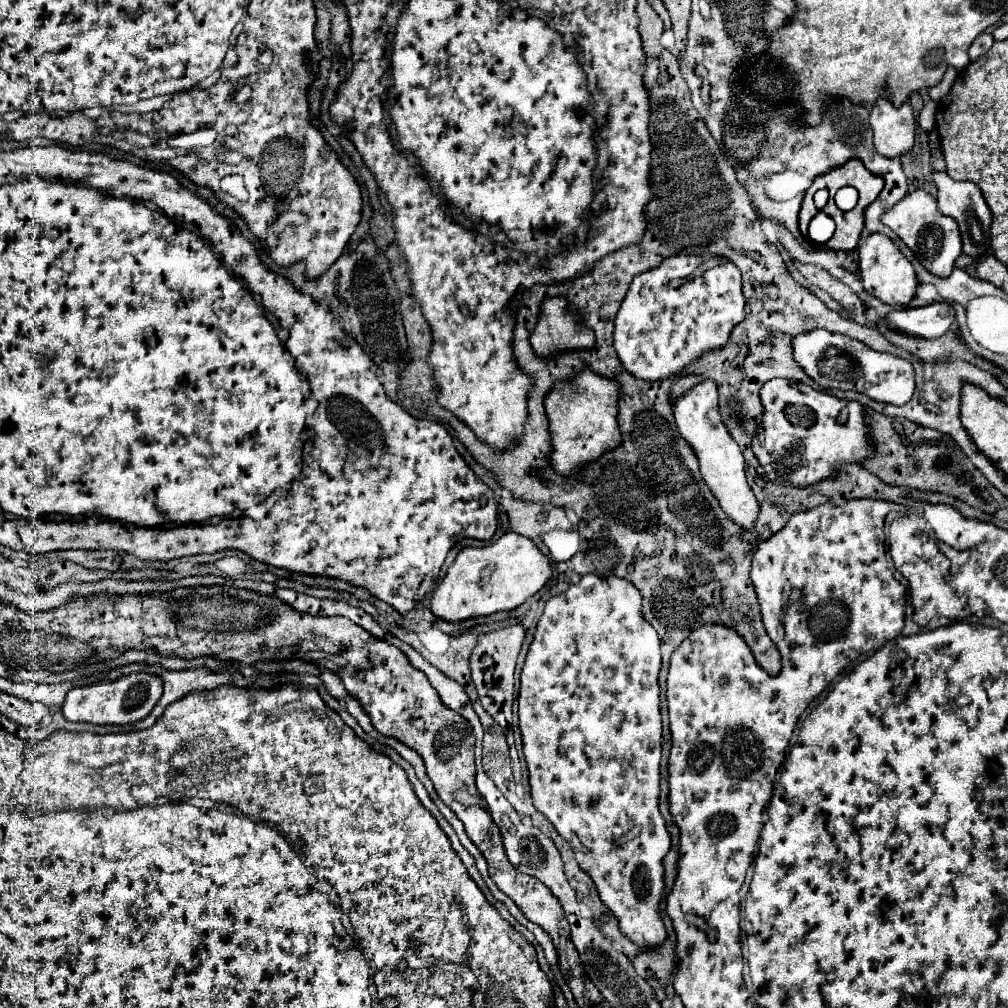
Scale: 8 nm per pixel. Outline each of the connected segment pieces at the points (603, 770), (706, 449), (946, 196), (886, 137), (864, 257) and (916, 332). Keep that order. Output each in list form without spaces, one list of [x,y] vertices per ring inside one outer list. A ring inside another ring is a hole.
[[[585,574],[579,584],[573,584],[565,594],[553,596],[547,606],[545,614],[537,624],[535,638],[529,646],[525,666],[521,670],[521,688],[519,688],[519,728],[523,742],[523,754],[529,766],[529,784],[533,804],[539,812],[543,812],[549,822],[557,828],[557,832],[573,846],[575,858],[579,866],[593,878],[599,898],[603,904],[617,914],[621,930],[641,946],[657,946],[663,942],[665,926],[659,918],[659,902],[663,894],[663,856],[669,850],[669,832],[665,826],[659,826],[663,820],[659,812],[659,760],[661,760],[661,714],[659,714],[659,668],[661,668],[661,654],[659,654],[659,636],[655,628],[641,616],[641,594],[639,590],[623,578],[615,576],[595,576]]]
[[[701,380],[697,386],[687,390],[685,394],[673,400],[675,422],[681,436],[695,448],[701,474],[713,494],[717,496],[723,512],[735,520],[735,524],[743,528],[751,528],[759,516],[759,504],[745,480],[745,460],[743,452],[737,442],[729,436],[729,430],[719,412],[719,398],[717,398],[717,384],[713,380]]]
[[[935,172],[933,180],[935,180],[935,186],[939,190],[939,194],[937,194],[939,210],[945,216],[951,216],[959,224],[961,238],[963,238],[963,254],[967,254],[971,258],[983,258],[983,256],[987,256],[991,252],[989,230],[991,230],[993,216],[989,212],[989,206],[983,200],[979,188],[975,184],[969,184],[969,182],[955,182],[953,178],[949,178],[947,172]]]
[[[877,100],[871,110],[875,148],[885,158],[899,158],[915,144],[915,116],[909,104],[895,108],[889,100]]]
[[[871,234],[865,242],[859,244],[859,276],[865,292],[889,306],[907,306],[915,296],[917,278],[911,262],[883,234]]]
[[[929,304],[921,308],[901,308],[891,310],[885,316],[899,332],[919,338],[939,338],[951,330],[955,322],[955,312],[949,304]]]

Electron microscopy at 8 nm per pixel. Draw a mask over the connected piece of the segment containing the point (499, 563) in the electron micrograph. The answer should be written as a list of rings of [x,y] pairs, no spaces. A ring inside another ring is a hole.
[[[507,532],[503,534],[497,542],[489,544],[489,546],[481,546],[481,548],[463,548],[457,556],[457,560],[453,562],[453,566],[449,568],[447,576],[443,578],[443,582],[439,584],[439,588],[433,594],[431,600],[431,612],[447,622],[463,622],[469,618],[477,618],[477,616],[489,616],[501,610],[515,610],[519,608],[529,596],[537,594],[553,576],[549,558],[535,546],[533,540],[529,540],[527,536],[515,534],[515,532]]]

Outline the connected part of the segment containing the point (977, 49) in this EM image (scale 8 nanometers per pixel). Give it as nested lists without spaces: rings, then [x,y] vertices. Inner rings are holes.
[[[983,32],[981,36],[977,36],[977,38],[973,40],[971,48],[969,48],[971,60],[977,60],[977,56],[981,56],[983,52],[987,52],[987,50],[991,48],[991,44],[993,44],[993,36],[991,36],[989,32]]]

